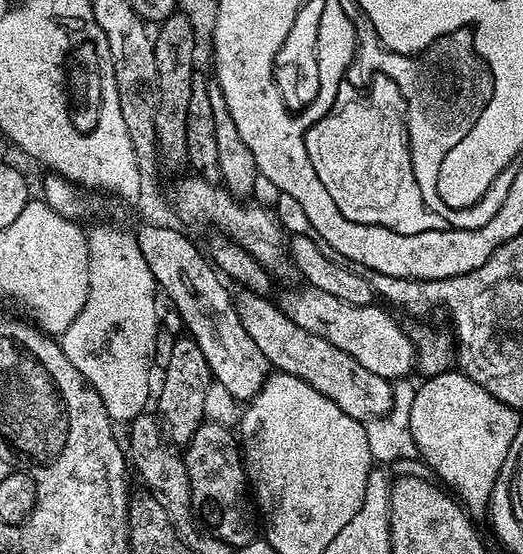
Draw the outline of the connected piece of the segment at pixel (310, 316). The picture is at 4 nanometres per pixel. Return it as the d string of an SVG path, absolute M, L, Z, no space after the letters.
M306 285L304 289L289 290L279 298L281 311L295 320L299 328L307 328L307 332L315 332L315 336L331 340L335 348L343 348L343 352L355 356L355 360L359 360L363 368L375 372L375 376L396 380L412 375L417 366L417 348L410 331L405 331L387 311L380 310L380 305L356 306L311 285Z

